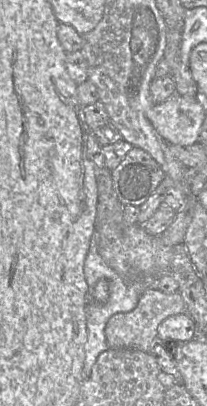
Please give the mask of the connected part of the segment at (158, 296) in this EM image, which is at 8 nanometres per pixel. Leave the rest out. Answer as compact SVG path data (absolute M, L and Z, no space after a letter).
M156 284L150 286L139 298L137 306L130 312L116 313L107 322L105 327L105 336L110 348L113 349L132 349L142 352L148 352L153 344L158 340L158 327L168 317L187 312L186 304L177 291L172 294L161 292Z

